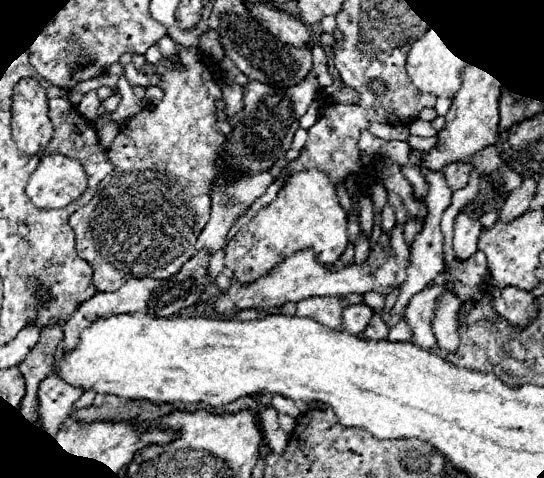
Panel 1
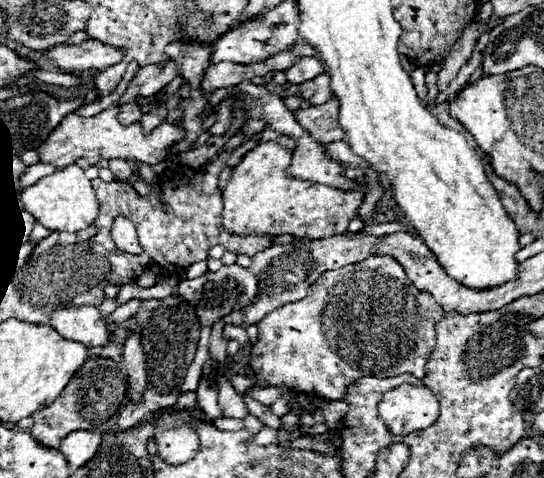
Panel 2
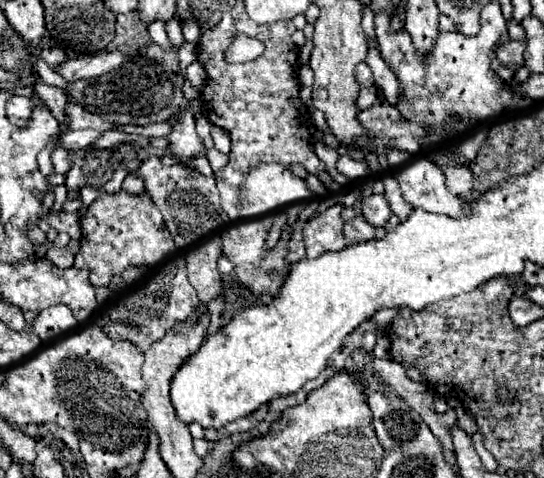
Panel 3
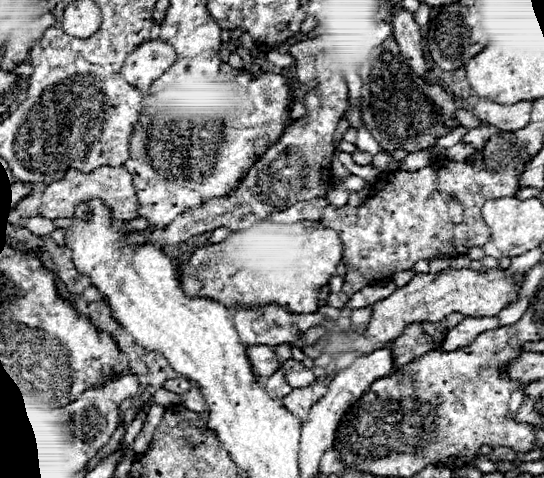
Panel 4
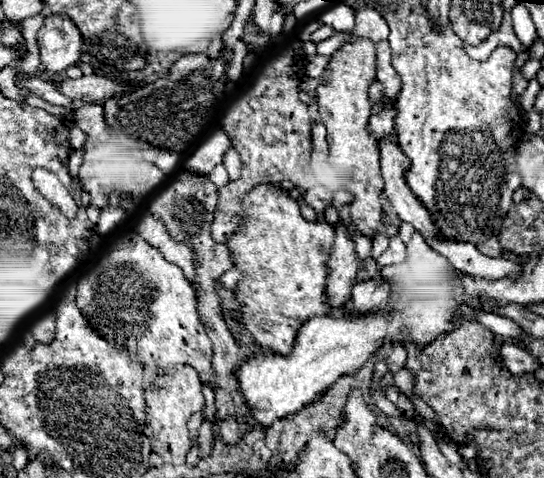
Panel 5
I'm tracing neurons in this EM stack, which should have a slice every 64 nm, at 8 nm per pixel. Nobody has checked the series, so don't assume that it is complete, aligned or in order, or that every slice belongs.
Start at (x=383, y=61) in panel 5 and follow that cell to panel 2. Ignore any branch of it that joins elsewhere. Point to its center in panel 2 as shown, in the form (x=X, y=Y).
(x=148, y=80)

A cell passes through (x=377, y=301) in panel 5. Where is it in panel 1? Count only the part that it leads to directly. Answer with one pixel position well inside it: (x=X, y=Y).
(x=355, y=319)

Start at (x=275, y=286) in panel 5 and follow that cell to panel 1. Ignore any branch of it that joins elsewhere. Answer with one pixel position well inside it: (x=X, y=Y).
(x=306, y=213)

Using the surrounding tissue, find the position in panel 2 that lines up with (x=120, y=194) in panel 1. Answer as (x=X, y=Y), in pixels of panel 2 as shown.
(x=369, y=357)

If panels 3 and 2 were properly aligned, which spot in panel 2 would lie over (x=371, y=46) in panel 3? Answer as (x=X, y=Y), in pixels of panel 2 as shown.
(x=102, y=106)

